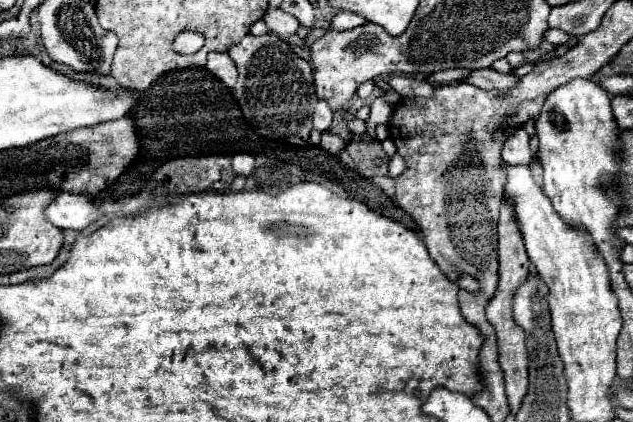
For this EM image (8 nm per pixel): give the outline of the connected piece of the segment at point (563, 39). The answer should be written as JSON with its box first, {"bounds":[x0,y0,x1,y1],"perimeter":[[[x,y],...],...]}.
{"bounds":[546,29,570,47],"perimeter":[[[550,29],[546,33],[546,41],[552,43],[554,47],[560,47],[560,45],[568,45],[570,43],[570,35],[566,35],[564,31],[558,31],[558,29]]]}

